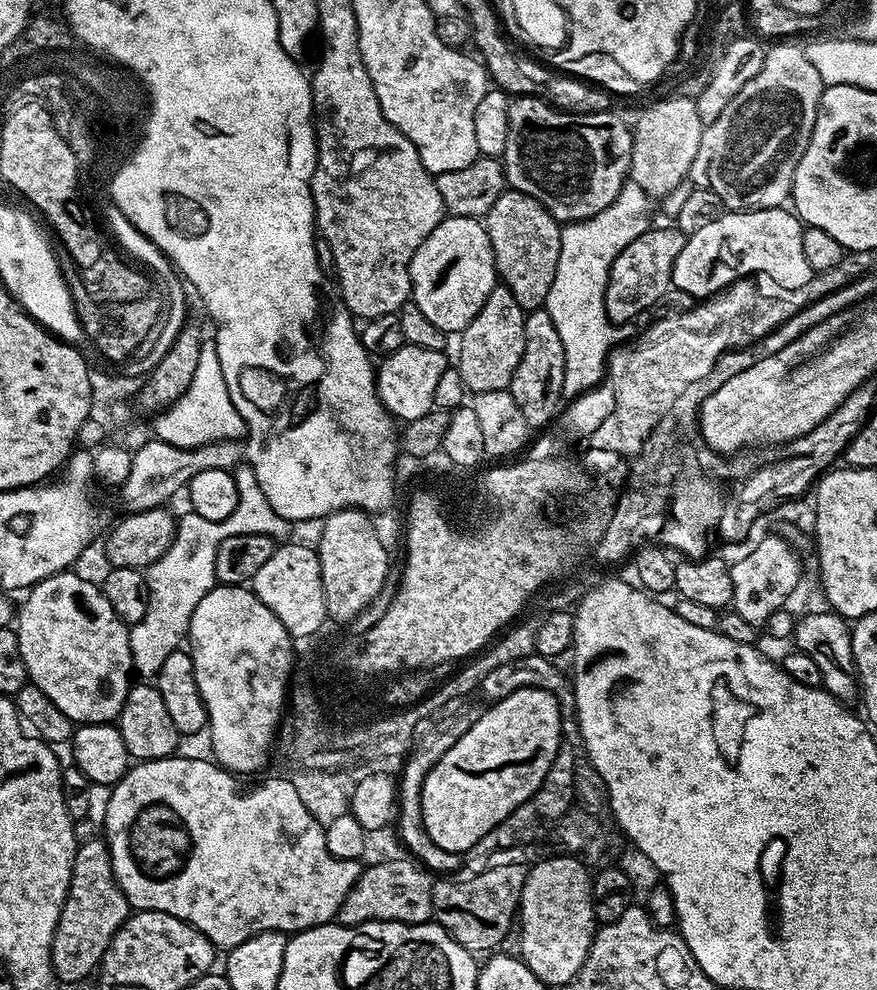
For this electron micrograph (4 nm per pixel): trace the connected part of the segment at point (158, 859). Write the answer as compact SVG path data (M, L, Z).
M173 754L161 760L133 763L128 773L117 784L111 785L109 792L112 793L109 794L108 805L104 808L104 822L102 818L102 836L108 846L114 878L129 905L136 910L165 912L174 918L185 920L190 926L206 934L208 941L220 950L237 948L259 932L295 934L304 932L307 928L333 923L346 894L350 894L354 882L360 877L362 864L360 860L339 860L330 854L330 850L326 850L325 825L319 824L314 815L306 810L290 780L268 780L265 784L258 785L253 792L239 792L236 789L237 777L219 764L211 759L191 760L188 756L180 755Z

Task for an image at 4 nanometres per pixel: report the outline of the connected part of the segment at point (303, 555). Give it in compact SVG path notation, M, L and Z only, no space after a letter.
M281 543L271 554L258 572L254 574L250 581L251 591L255 592L256 597L267 606L286 626L289 636L295 637L302 634L316 635L319 627L325 626L328 620L328 611L326 610L326 594L322 590L322 566L316 553L315 547L304 544L284 544Z

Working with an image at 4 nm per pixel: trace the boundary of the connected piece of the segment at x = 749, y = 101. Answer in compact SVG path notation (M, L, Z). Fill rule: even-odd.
M776 42L764 53L762 70L730 98L726 110L714 118L714 122L704 125L702 142L698 146L698 154L694 154L694 162L690 180L697 188L709 188L722 198L725 209L729 212L753 212L787 205L792 190L794 170L810 142L810 134L814 130L814 122L818 114L818 102L826 85L814 70L814 62L810 62L807 51L799 48L796 42Z

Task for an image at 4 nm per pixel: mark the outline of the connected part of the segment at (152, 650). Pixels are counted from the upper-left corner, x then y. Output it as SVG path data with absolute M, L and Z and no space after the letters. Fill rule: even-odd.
M240 466L235 469L234 475L236 485L238 486L238 504L234 510L234 514L230 514L230 518L226 518L222 522L210 522L196 512L191 510L185 511L185 516L183 517L181 515L177 519L176 533L170 542L170 546L146 570L148 578L148 605L146 606L146 614L140 619L139 624L131 625L128 630L132 666L137 677L155 678L158 670L162 670L162 662L166 662L169 654L177 651L185 643L188 635L188 627L190 626L190 618L194 614L198 602L202 602L202 598L206 598L206 594L208 593L210 587L210 569L215 562L215 552L218 550L220 543L225 542L226 538L246 534L260 534L273 538L284 538L280 536L286 535L288 528L290 528L289 521L281 518L270 506L270 502L266 502L266 494L262 494L262 486L258 486L258 478L254 478L254 470L249 468L249 466Z

